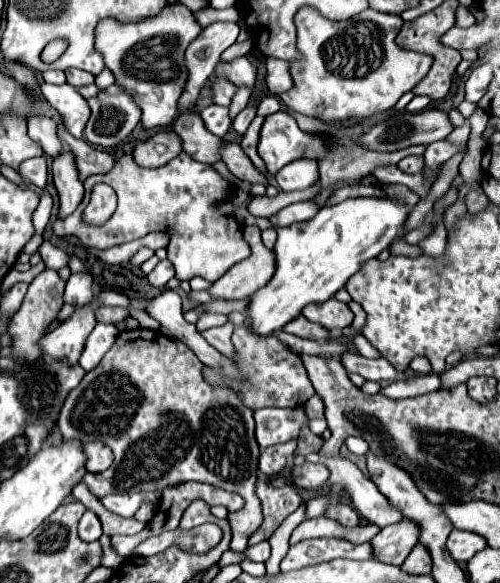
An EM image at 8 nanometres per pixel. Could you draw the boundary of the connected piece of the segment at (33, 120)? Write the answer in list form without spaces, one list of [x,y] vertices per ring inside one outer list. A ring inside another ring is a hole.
[[[33,112],[33,114],[29,114],[29,118],[27,118],[27,126],[29,126],[29,136],[31,136],[37,144],[41,144],[41,148],[43,148],[43,152],[45,152],[47,156],[55,158],[55,156],[61,152],[63,144],[59,142],[57,124],[55,124],[55,120],[53,120],[51,116]]]

